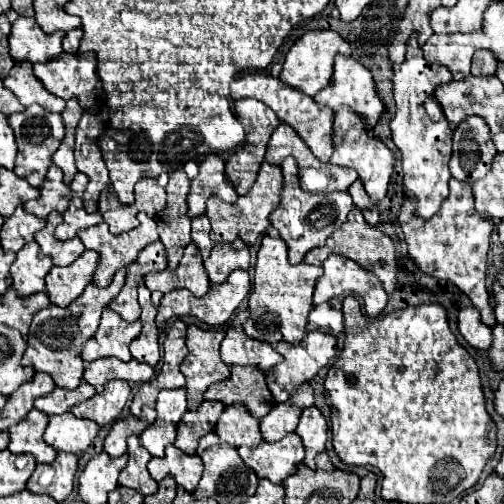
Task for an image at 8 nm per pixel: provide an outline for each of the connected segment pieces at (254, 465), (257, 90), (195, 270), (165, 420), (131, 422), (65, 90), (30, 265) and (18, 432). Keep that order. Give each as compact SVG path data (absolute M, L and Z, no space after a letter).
M291 433L287 437L283 437L281 441L275 441L275 443L261 443L259 447L239 447L239 455L241 459L257 473L259 479L269 479L273 483L283 483L289 475L293 475L297 471L297 465L303 461L305 457L305 451L303 451L303 443L301 439Z
M247 73L237 77L231 83L231 93L229 97L233 101L239 99L257 99L261 103L265 103L269 109L275 111L275 115L279 117L279 121L287 123L289 127L295 129L295 133L307 143L307 147L311 149L311 153L321 161L327 163L329 157L333 155L333 143L331 143L331 127L333 127L333 113L327 111L327 107L317 107L313 97L307 95L299 95L299 91L291 91L291 87L287 87L285 83L279 83L279 79L271 77L271 75L263 75L263 73Z
M189 243L185 247L183 261L179 263L179 267L175 271L165 269L161 273L145 275L143 283L145 283L145 287L149 287L153 291L161 291L161 293L169 293L173 289L187 289L195 297L203 297L211 285L205 275L205 267L203 267L199 249L193 243Z
M181 387L181 389L163 389L157 395L155 411L157 411L157 419L155 419L153 425L149 425L141 433L141 445L153 457L163 457L165 447L171 445L177 437L179 419L187 411L185 387Z
M129 417L129 419L121 419L117 423L113 423L109 435L105 437L103 449L107 455L111 457L121 457L127 453L127 437L129 435L139 435L143 431L145 423L141 419Z
M61 53L51 63L35 63L33 73L49 93L65 101L75 97L83 109L103 103L103 87L95 75L95 55L91 53Z
M27 243L17 253L17 259L11 265L13 287L19 297L29 297L39 291L45 291L45 275L53 267L51 259L39 259L39 245Z
M37 409L29 411L29 415L21 423L9 429L11 443L7 449L11 449L15 455L31 453L37 459L37 463L51 463L57 457L57 451L53 447L47 447L47 443L43 441L43 431L47 423L47 415L43 415Z

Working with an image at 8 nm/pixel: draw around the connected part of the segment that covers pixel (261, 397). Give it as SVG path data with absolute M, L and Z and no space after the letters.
M231 367L231 377L223 383L211 385L203 397L223 401L225 405L241 403L257 419L265 417L273 407L271 393L263 381L263 373L257 367Z

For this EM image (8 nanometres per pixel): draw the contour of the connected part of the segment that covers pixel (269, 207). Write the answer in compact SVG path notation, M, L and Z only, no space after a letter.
M263 163L255 185L245 197L239 197L237 203L227 205L221 199L209 199L205 215L211 221L211 241L213 243L233 243L235 239L241 239L247 247L255 245L255 241L263 237L265 229L269 227L269 213L279 205L279 191L283 189L281 177L283 175L279 167L271 167L269 163Z

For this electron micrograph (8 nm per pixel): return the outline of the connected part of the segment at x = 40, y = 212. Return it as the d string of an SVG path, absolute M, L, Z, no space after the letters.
M52 164L46 178L45 183L41 185L41 197L23 205L27 213L33 213L41 219L45 219L51 211L63 213L69 207L69 187L61 181L62 171Z

